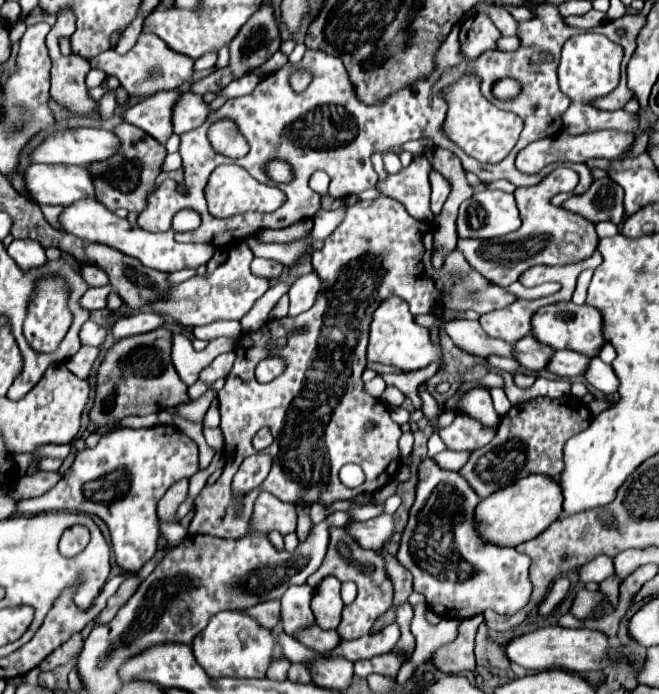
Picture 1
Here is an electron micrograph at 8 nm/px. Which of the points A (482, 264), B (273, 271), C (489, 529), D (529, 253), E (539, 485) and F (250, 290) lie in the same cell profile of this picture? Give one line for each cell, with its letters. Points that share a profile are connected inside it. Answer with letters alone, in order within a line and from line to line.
A D
B
C E
F

